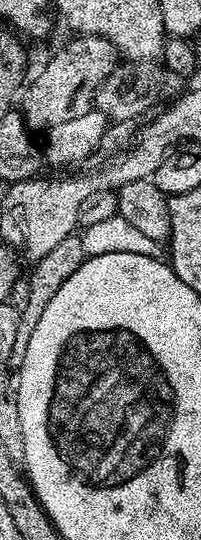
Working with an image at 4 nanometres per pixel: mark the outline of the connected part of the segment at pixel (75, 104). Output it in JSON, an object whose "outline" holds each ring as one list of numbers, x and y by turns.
{"outline":[[81,34,72,39,45,64,36,79,27,83,22,94,24,121,33,131,47,131,49,126,74,120,93,109,96,90,118,64,118,51,110,40,97,34]]}

